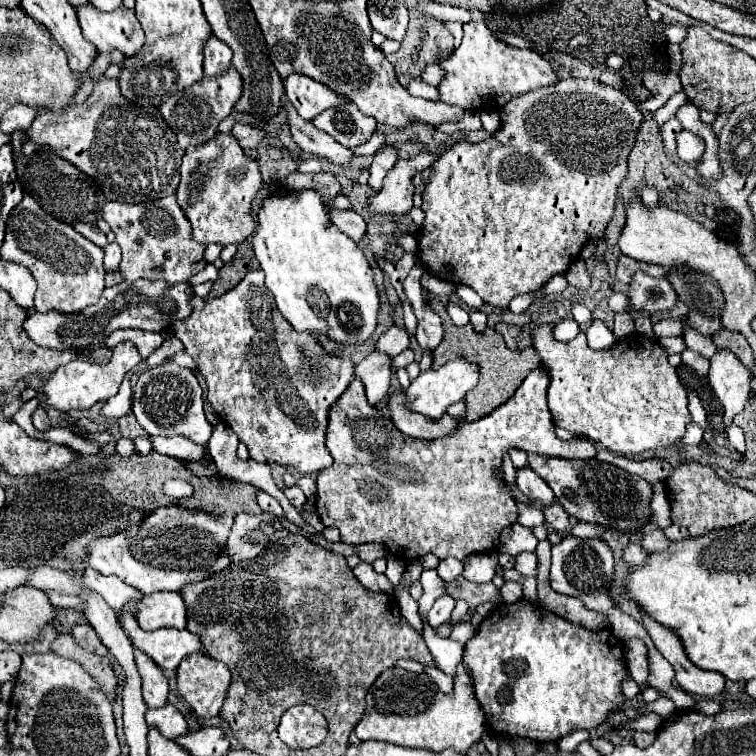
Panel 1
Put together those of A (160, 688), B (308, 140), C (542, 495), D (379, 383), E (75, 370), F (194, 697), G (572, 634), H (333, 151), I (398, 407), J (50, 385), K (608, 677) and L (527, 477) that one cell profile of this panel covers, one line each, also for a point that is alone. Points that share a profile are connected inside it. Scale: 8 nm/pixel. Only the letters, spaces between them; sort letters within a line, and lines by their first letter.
A
B H
C L
D
E J
F
G K
I

